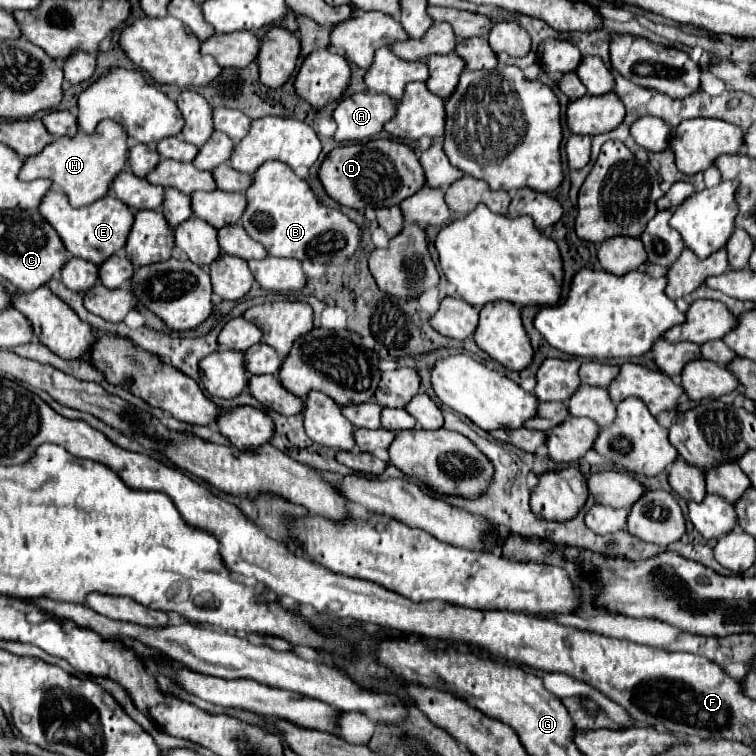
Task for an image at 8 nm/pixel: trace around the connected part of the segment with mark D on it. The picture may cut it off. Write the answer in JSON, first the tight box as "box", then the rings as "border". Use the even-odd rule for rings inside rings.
{"box":[319,139,427,209],"border":[[[375,139],[333,149],[323,161],[319,177],[329,197],[351,209],[381,209],[399,205],[401,199],[415,195],[427,183],[415,151],[395,139]]]}

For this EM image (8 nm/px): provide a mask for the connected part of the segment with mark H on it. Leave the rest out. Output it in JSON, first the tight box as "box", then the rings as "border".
{"box":[21,121,127,207],"border":[[[101,121],[93,135],[77,133],[75,137],[55,139],[41,155],[25,159],[25,167],[21,169],[21,179],[53,179],[55,187],[69,195],[73,207],[91,205],[97,199],[109,193],[111,181],[125,169],[127,165],[127,131],[123,125],[115,121]]]}

